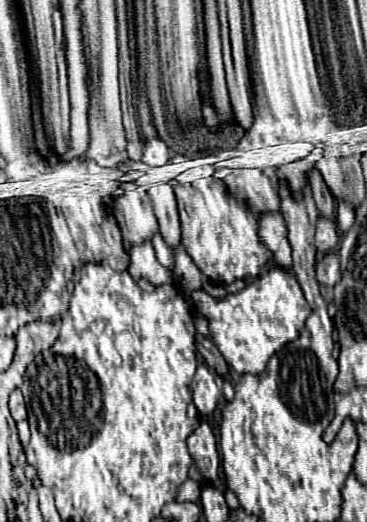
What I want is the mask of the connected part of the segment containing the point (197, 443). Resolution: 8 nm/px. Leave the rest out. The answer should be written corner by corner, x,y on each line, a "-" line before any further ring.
199,416
199,426
187,438
187,446
189,446
189,454
193,456
195,466
199,468
201,476
207,482
215,482
217,470
219,470
219,452
217,452
213,430
205,422
203,416

